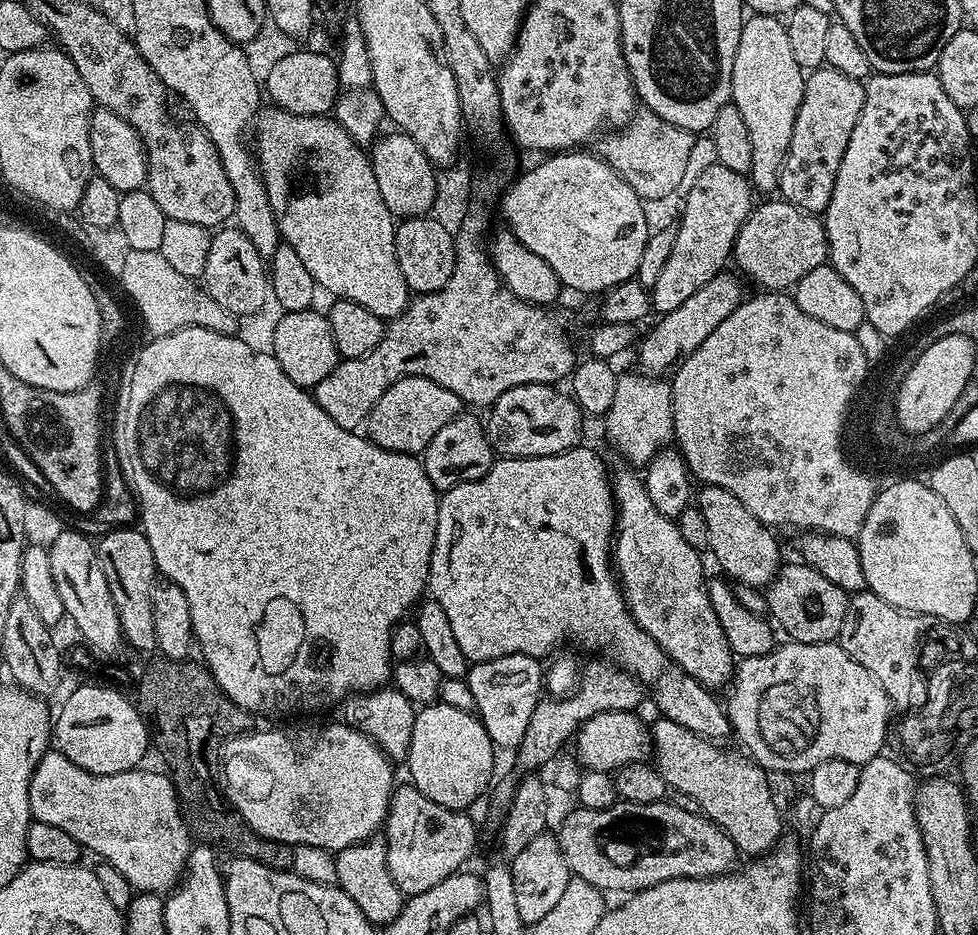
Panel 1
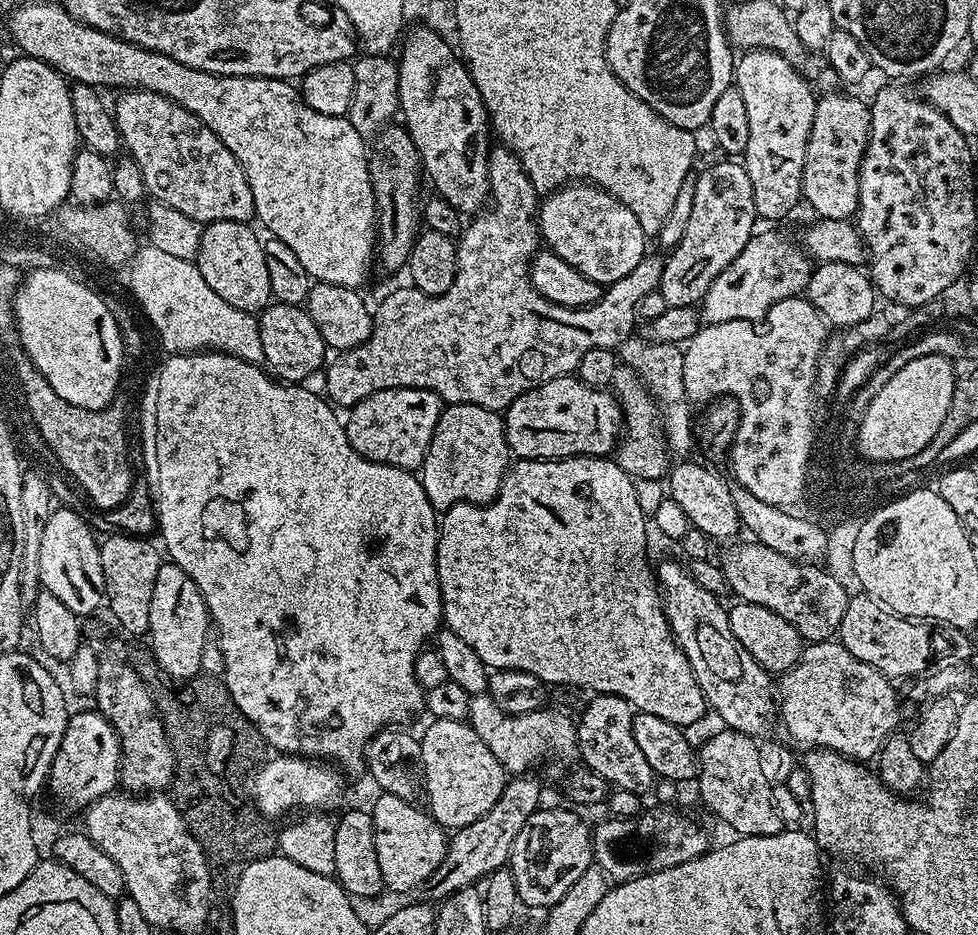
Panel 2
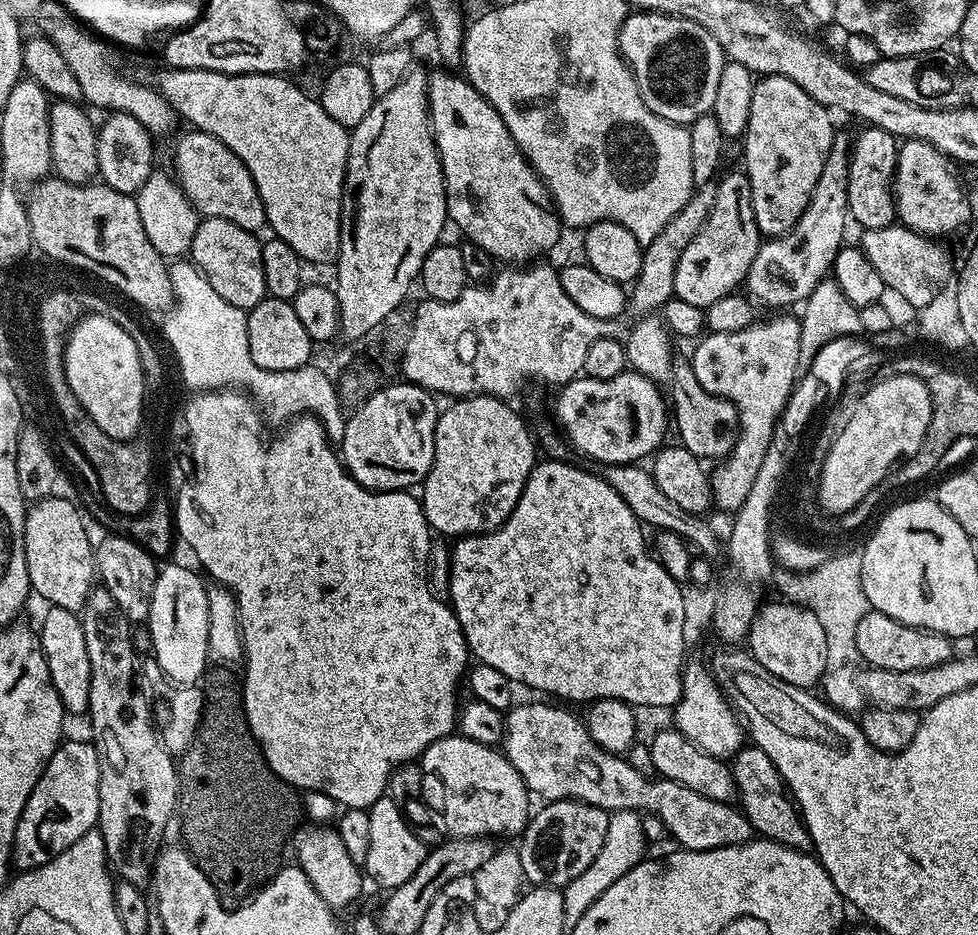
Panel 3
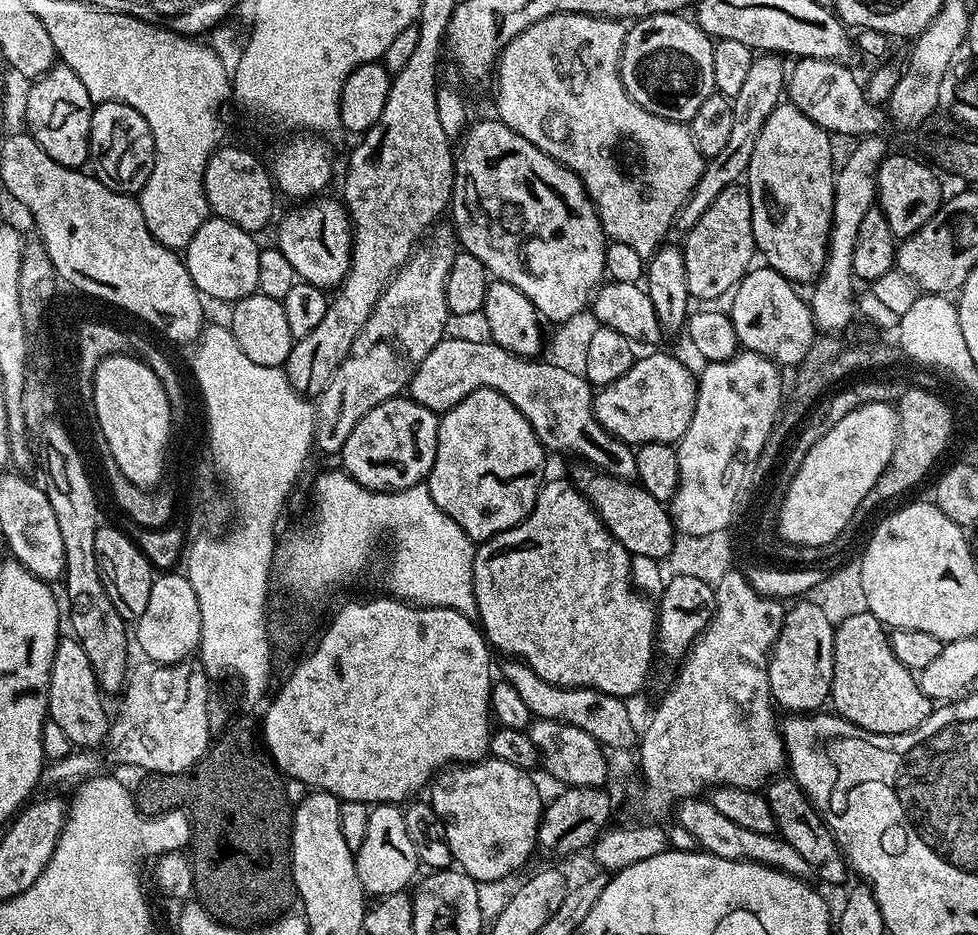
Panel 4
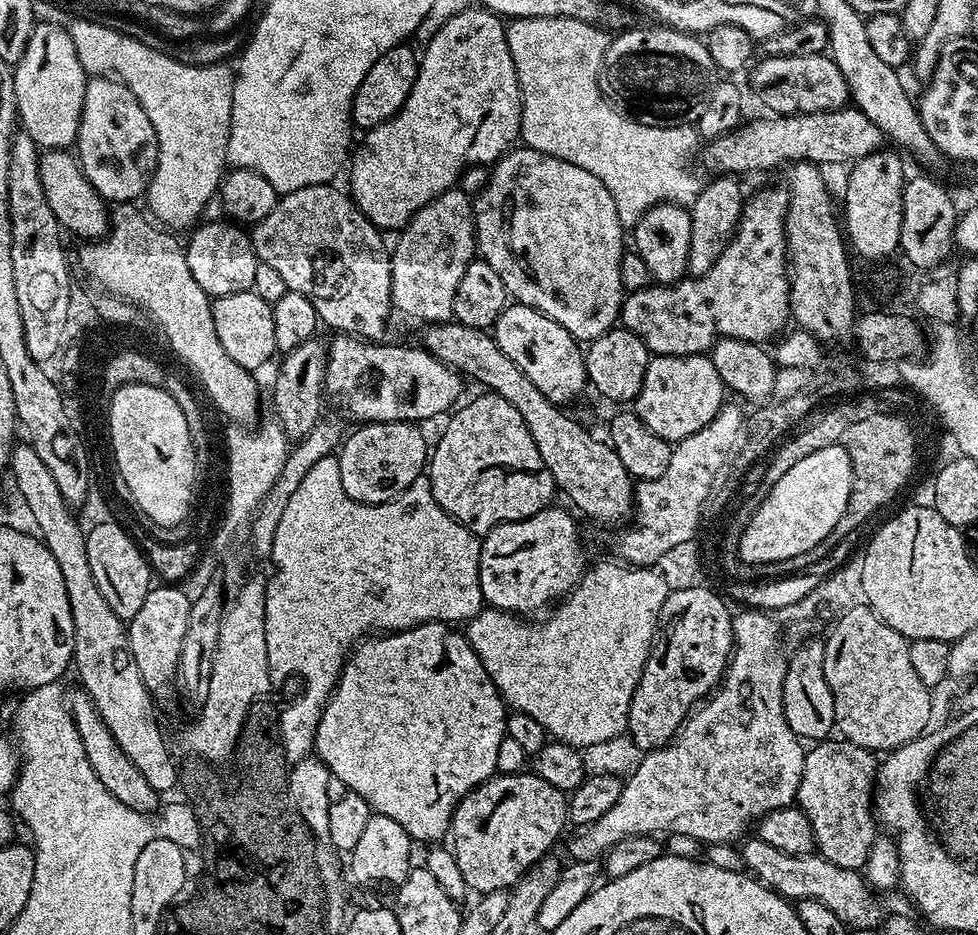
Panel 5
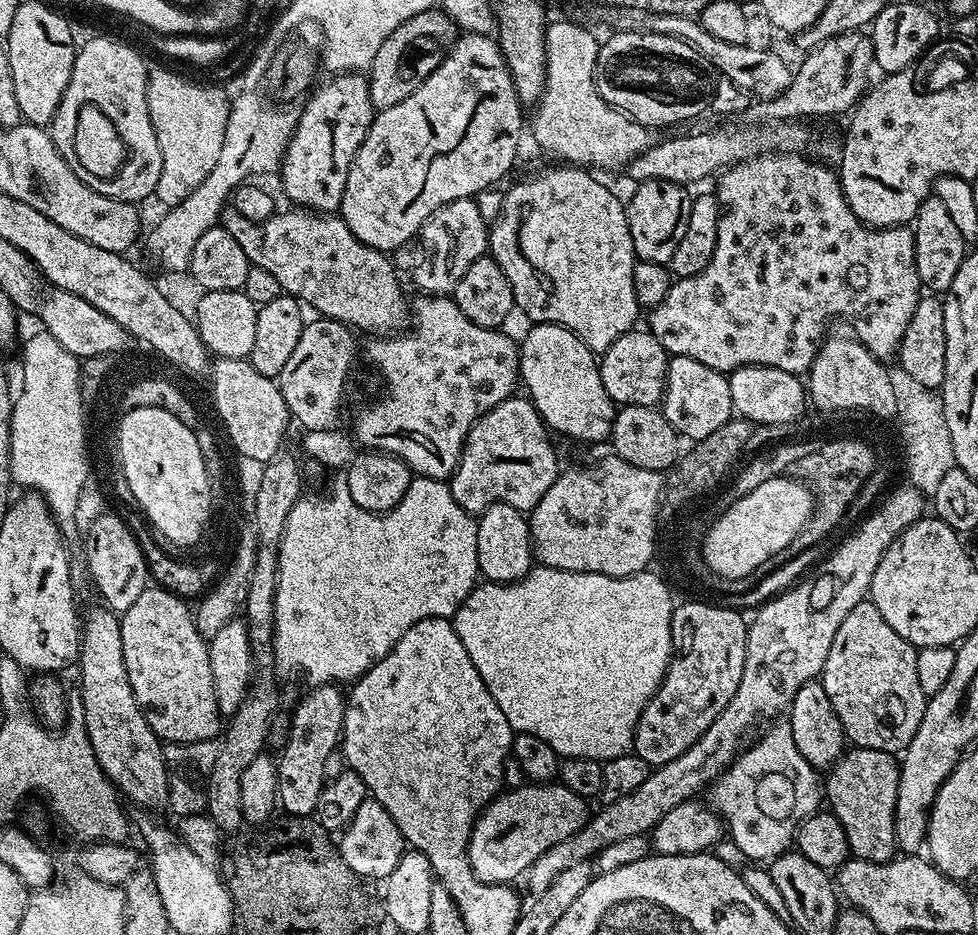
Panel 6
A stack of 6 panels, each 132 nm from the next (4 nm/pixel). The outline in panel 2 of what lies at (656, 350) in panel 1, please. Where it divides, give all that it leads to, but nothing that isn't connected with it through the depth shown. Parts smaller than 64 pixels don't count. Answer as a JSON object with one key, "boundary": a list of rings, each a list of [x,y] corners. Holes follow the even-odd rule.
{"boundary":[[[760,230],[752,235],[750,242],[742,246],[742,254],[738,254],[738,258],[710,282],[710,290],[706,290],[698,305],[703,323],[763,320],[766,310],[770,310],[774,302],[801,295],[810,282],[814,264],[807,251],[797,241],[796,244],[780,232]]]}

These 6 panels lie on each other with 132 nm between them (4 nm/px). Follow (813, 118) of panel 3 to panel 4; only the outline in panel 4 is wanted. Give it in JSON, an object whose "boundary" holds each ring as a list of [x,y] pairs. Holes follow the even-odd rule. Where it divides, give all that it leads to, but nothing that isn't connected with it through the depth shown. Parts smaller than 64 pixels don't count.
{"boundary":[[[782,102],[766,118],[758,142],[754,146],[754,155],[746,173],[746,187],[750,194],[752,207],[752,225],[756,251],[763,263],[782,274],[788,280],[815,282],[823,274],[827,261],[828,237],[832,228],[832,211],[837,173],[832,168],[833,137],[822,126],[810,122],[802,110],[792,104]]]}

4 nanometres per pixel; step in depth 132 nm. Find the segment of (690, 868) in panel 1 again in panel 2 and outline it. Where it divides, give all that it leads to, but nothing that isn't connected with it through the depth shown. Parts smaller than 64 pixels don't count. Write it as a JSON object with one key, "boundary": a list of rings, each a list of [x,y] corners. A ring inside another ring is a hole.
{"boundary":[[[657,808],[658,810],[641,811],[632,818],[609,817],[600,825],[595,825],[592,837],[593,859],[597,867],[615,883],[624,883],[634,877],[644,876],[650,872],[661,872],[670,866],[678,866],[684,862],[692,861],[696,857],[709,851],[710,843],[705,832],[694,822],[680,816],[670,808]]]}

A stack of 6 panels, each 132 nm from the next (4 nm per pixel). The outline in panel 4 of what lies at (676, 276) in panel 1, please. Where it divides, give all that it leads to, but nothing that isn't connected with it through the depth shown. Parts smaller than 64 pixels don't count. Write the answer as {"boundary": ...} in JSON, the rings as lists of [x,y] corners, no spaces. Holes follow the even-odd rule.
{"boundary":[[[737,182],[726,186],[714,203],[707,208],[706,214],[698,218],[698,222],[683,237],[682,251],[684,253],[684,265],[686,266],[686,281],[689,286],[689,294],[693,301],[716,302],[719,296],[727,297],[735,289],[742,277],[753,267],[757,259],[756,243],[754,242],[754,226],[752,225],[752,207],[750,206],[750,194],[743,183]]]}

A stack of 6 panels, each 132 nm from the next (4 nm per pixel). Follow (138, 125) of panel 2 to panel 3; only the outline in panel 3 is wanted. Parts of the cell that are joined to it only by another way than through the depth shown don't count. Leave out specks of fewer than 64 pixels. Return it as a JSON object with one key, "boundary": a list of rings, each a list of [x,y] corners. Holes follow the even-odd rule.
{"boundary":[[[188,130],[176,144],[174,176],[184,191],[184,197],[201,217],[226,218],[226,222],[234,222],[234,226],[242,226],[242,230],[253,234],[267,225],[266,210],[258,186],[254,186],[254,178],[250,178],[250,170],[246,170],[238,154],[218,138],[199,130]]]}

